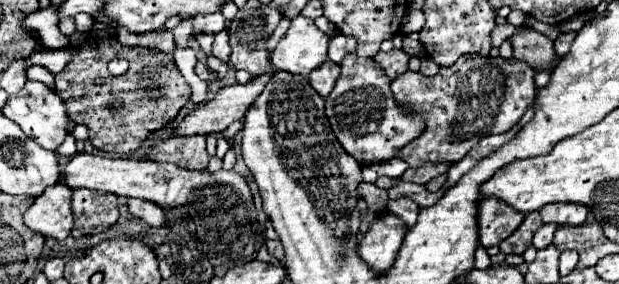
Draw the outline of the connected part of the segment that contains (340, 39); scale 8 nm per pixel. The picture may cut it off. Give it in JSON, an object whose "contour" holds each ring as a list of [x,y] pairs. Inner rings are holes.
{"contour":[[[339,34],[339,36],[331,38],[327,58],[329,58],[331,62],[335,62],[335,64],[341,64],[343,58],[345,58],[347,54],[353,54],[353,52],[355,52],[355,40],[353,40],[351,36],[341,36],[341,34]]]}

